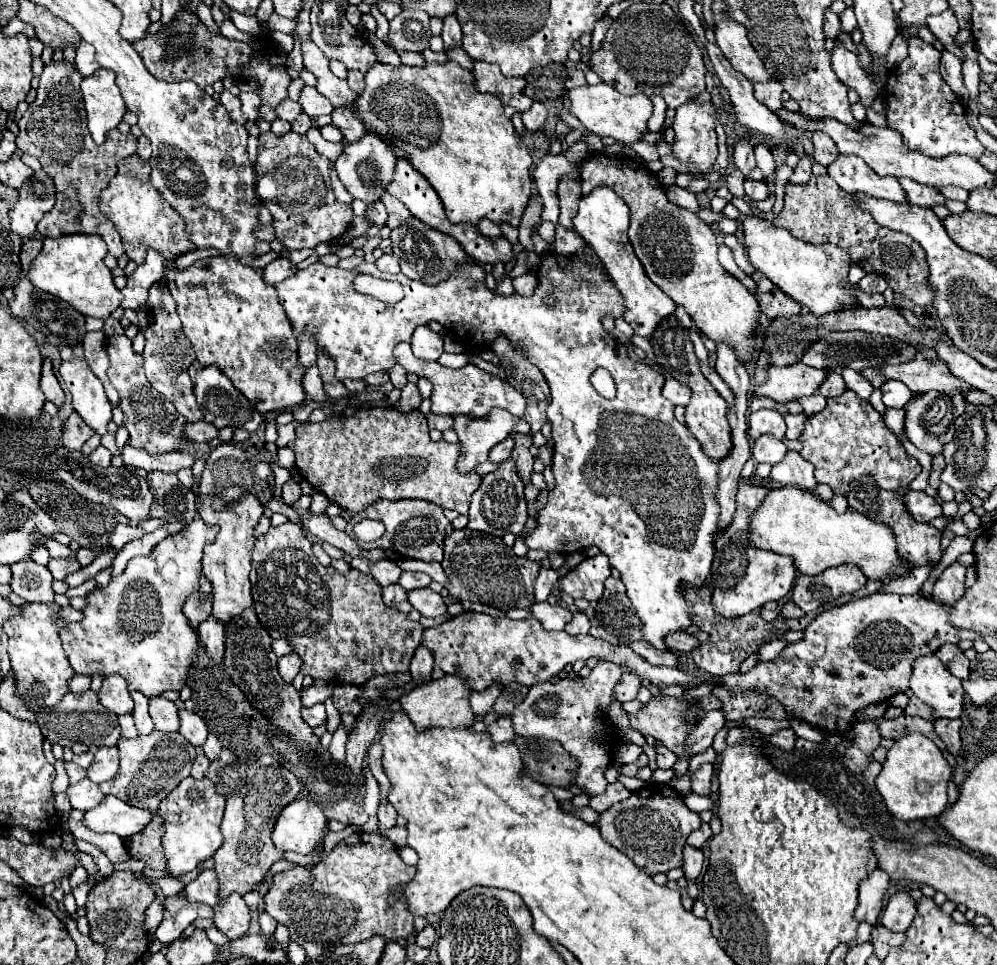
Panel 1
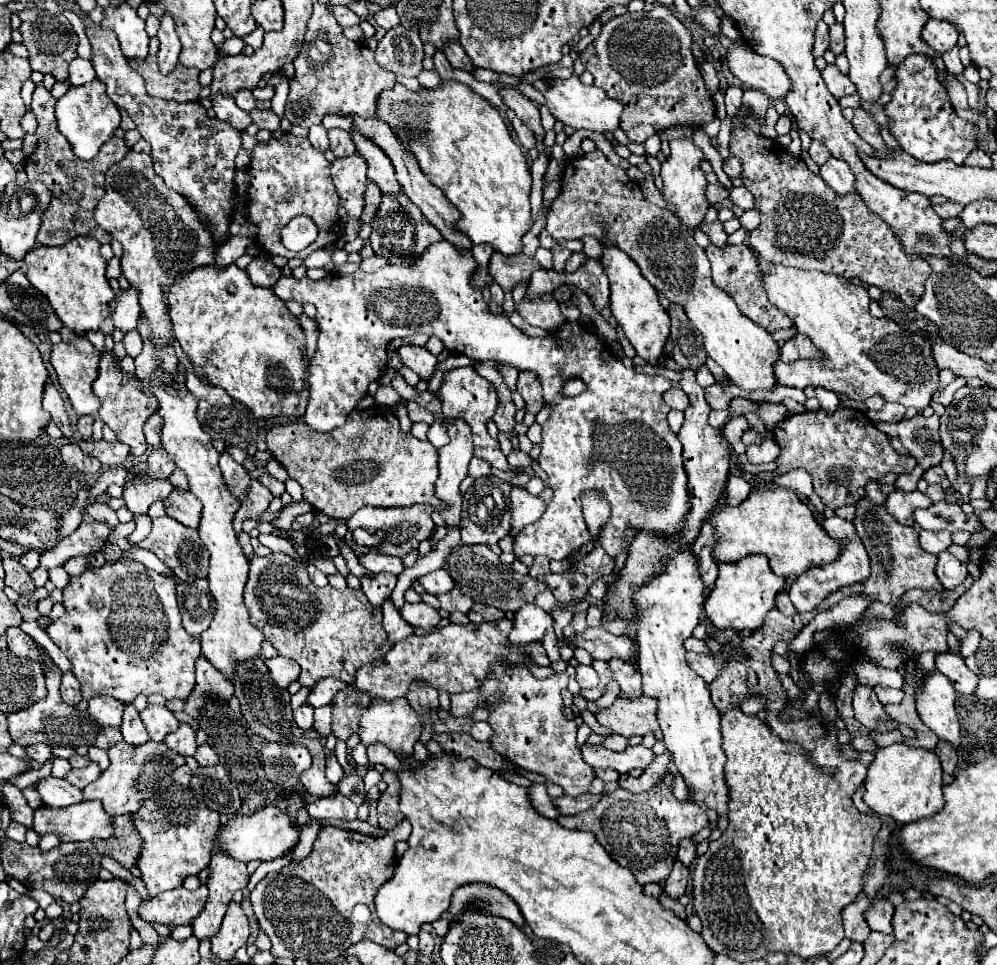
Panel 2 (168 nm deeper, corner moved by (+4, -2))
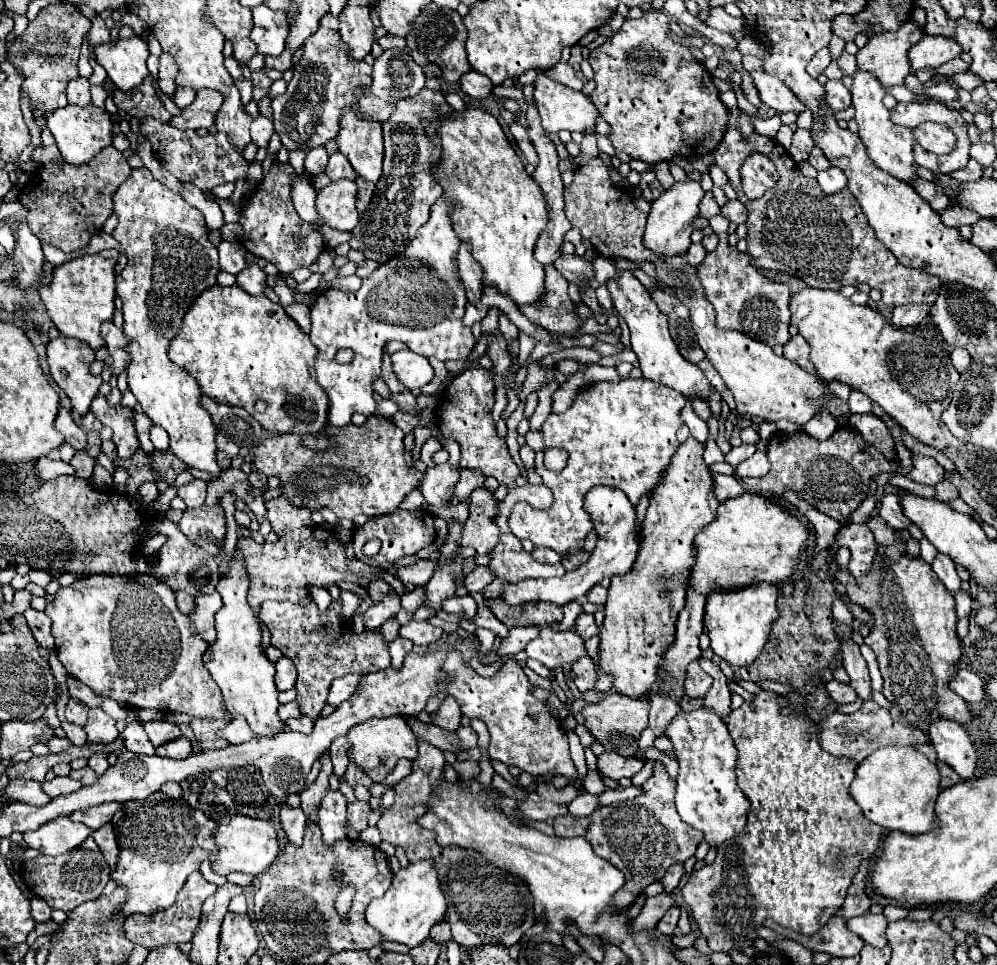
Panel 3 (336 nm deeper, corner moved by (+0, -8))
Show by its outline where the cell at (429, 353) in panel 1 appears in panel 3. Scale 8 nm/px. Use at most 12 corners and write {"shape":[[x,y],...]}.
{"shape":[[408,349],[394,353],[392,369],[410,391],[430,383],[434,369]]}

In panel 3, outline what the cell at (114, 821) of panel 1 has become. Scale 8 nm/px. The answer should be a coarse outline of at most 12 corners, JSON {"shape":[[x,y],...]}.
{"shape":[[58,817],[24,843],[42,855],[62,855],[80,845],[92,831]]}

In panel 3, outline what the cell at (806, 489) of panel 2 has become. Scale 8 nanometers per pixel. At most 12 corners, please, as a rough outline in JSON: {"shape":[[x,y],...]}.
{"shape":[[786,489],[784,497],[814,527],[814,553],[830,551],[840,529],[838,521],[824,517],[796,493]]}

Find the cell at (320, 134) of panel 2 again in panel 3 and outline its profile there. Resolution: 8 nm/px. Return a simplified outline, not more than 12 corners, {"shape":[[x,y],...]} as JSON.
{"shape":[[324,147],[306,153],[304,171],[314,177],[328,163]]}

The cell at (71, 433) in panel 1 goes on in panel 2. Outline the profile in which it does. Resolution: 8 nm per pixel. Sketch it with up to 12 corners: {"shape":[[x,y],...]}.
{"shape":[[80,417],[76,429],[82,439],[92,437],[94,417]]}

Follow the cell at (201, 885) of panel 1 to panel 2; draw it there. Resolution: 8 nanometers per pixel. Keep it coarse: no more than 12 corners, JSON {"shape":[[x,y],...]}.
{"shape":[[206,885],[178,887],[144,901],[138,915],[164,925],[190,925]]}

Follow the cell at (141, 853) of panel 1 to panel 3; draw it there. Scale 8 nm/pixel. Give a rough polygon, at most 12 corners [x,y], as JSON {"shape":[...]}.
{"shape":[[112,825],[92,831],[92,839],[106,857],[116,867],[116,835]]}

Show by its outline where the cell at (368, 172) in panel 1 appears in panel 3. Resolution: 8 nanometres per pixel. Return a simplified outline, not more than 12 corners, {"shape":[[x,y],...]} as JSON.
{"shape":[[356,183],[318,191],[320,221],[338,231],[358,225]]}

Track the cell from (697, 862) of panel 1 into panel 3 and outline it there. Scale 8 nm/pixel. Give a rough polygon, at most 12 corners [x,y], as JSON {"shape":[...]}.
{"shape":[[674,893],[648,897],[630,929],[650,931],[676,905]]}

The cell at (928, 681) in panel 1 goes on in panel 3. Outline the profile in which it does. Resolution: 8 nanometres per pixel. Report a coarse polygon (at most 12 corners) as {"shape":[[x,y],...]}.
{"shape":[[936,721],[938,761],[974,779],[976,749],[962,725]]}

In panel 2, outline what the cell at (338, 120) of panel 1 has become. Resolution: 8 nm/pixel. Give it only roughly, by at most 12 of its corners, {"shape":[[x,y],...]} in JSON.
{"shape":[[332,129],[330,151],[346,157],[356,151],[350,131]]}

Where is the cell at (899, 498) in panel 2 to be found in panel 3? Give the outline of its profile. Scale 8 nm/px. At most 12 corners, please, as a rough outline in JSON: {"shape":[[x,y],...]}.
{"shape":[[884,495],[880,517],[894,529],[908,529],[898,495]]}

